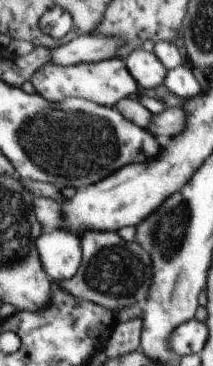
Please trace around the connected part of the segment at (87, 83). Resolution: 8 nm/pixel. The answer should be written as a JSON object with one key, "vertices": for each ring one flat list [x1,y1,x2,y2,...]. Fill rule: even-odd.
{"vertices":[[117,57,74,66,60,66,49,62,34,73,31,82,35,91,52,102,60,102,67,98,85,98,115,108,122,99,136,97,141,93,140,83,133,77,126,62]]}

